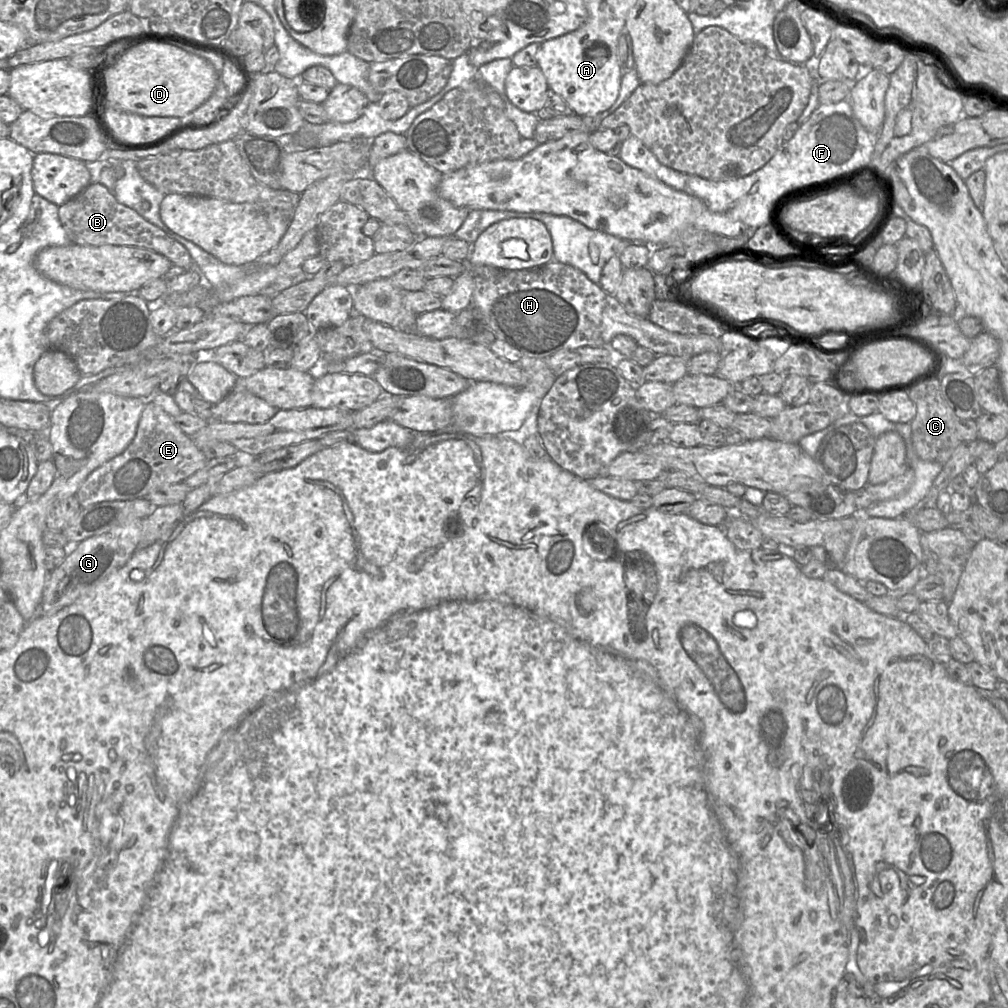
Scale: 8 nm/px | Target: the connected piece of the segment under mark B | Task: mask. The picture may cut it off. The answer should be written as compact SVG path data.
M99 182L90 183L80 194L59 206L58 216L71 243L84 246L116 245L145 248L167 257L173 265L199 273L198 265L182 244L133 209L119 203L109 189Z

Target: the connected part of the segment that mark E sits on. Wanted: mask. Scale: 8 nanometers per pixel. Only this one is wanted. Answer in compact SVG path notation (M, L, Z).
M148 399L132 442L121 454L92 471L79 487L76 497L82 509L105 501L145 498L159 487L183 482L208 462L191 437L176 426L173 418Z

